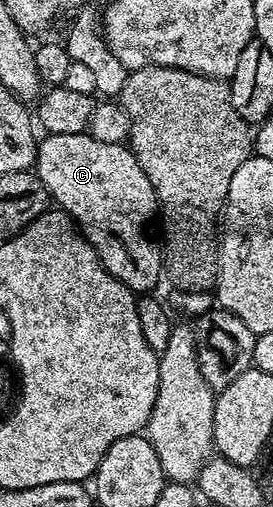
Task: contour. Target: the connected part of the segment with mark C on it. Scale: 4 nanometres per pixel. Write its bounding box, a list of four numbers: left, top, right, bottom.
[33,132,165,295]

